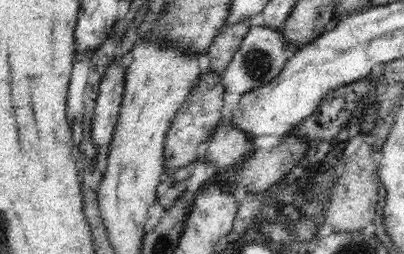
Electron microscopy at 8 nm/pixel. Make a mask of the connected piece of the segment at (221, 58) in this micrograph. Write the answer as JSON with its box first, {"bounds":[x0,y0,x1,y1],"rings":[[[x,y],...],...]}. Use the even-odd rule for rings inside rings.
{"bounds":[207,19,257,76],"rings":[[[246,19],[241,23],[221,28],[221,32],[214,38],[207,51],[210,62],[208,72],[217,72],[222,76],[253,22],[257,21]]]}

